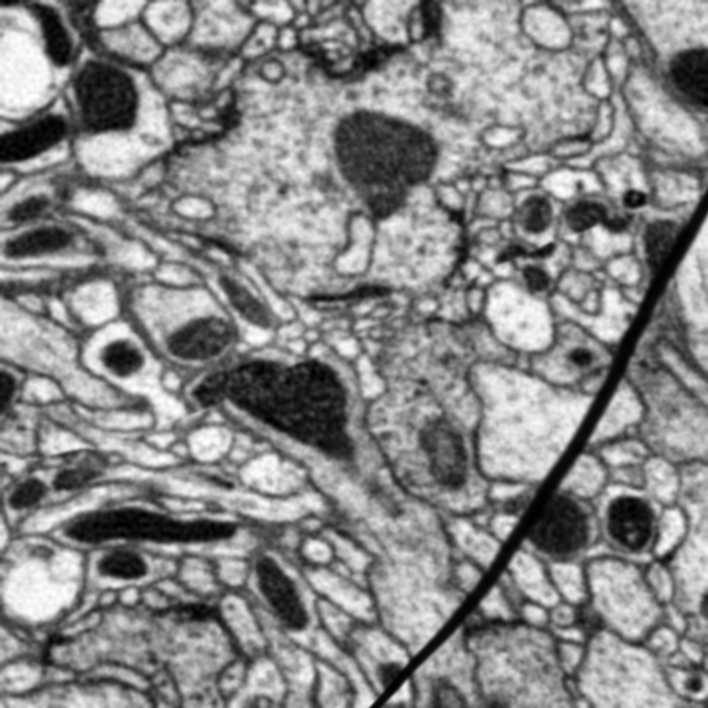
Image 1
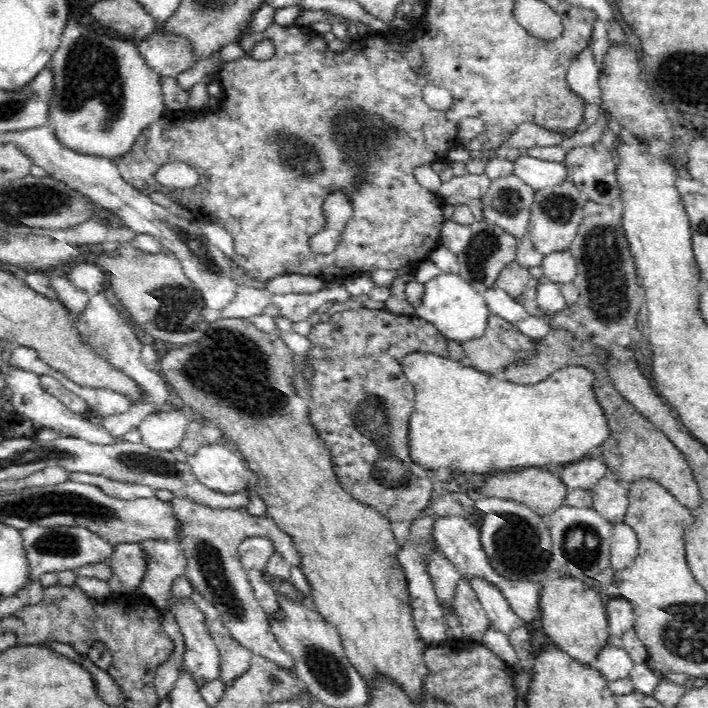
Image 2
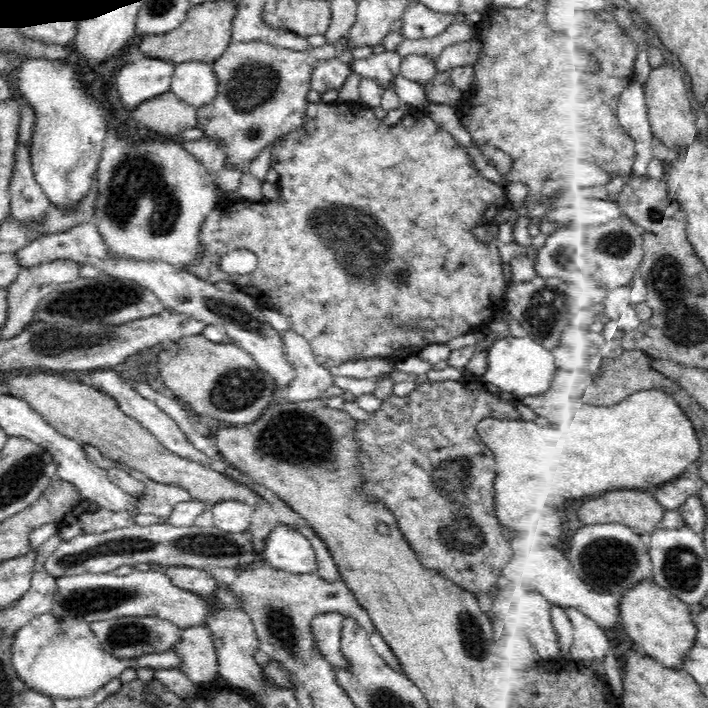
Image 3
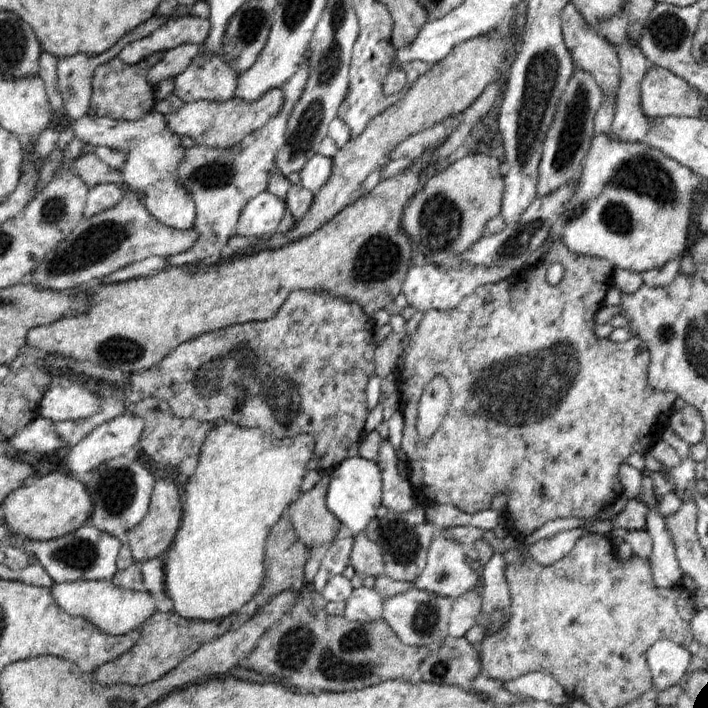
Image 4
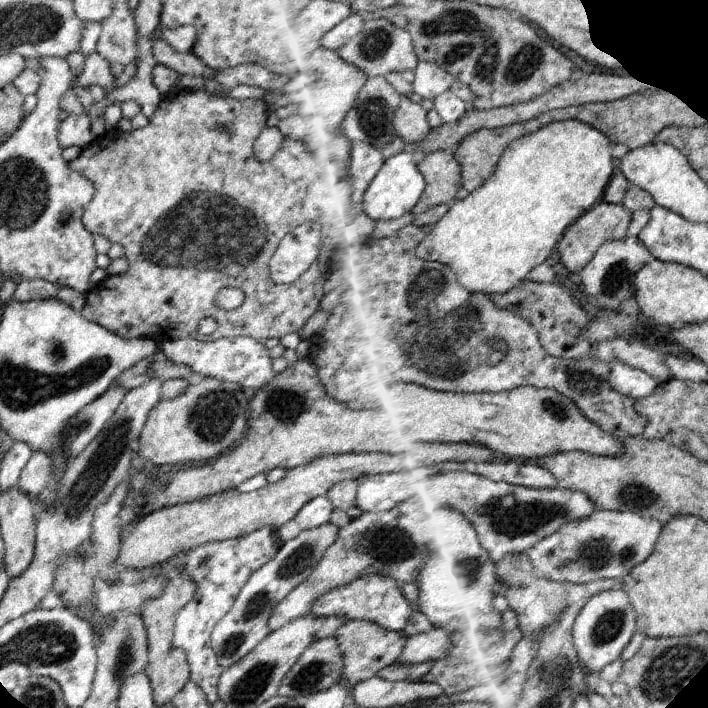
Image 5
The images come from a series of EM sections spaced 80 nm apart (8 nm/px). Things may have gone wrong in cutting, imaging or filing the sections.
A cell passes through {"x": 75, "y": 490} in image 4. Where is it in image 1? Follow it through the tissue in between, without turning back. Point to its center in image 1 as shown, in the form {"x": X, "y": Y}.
{"x": 619, "y": 595}

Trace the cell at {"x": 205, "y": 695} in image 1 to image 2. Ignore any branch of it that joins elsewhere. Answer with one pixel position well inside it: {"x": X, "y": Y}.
{"x": 139, "y": 645}

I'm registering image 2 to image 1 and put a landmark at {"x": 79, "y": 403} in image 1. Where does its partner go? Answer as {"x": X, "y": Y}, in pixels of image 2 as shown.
{"x": 60, "y": 374}

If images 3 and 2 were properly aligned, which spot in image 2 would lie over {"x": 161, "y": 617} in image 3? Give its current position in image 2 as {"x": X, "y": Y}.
{"x": 85, "y": 529}

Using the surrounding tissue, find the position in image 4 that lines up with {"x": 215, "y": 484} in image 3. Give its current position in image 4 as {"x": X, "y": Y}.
{"x": 355, "y": 167}

